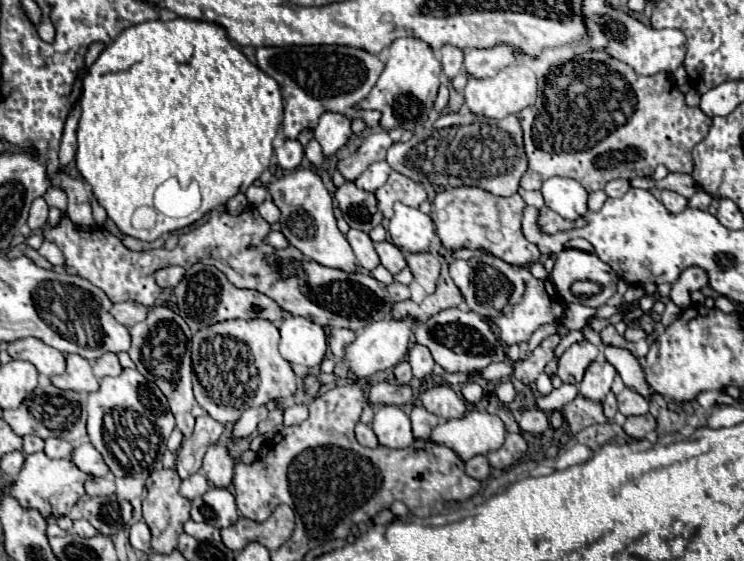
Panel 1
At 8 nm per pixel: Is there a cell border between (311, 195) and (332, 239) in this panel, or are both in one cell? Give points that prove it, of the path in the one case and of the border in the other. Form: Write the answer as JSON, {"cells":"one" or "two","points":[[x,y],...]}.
{"cells":"one","points":[[330,228]]}

